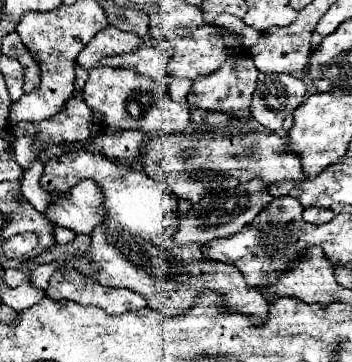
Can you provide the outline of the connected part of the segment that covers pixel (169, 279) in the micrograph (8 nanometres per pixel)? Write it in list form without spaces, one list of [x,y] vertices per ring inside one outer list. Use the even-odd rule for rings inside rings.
[[[71,150],[61,156],[53,156],[47,160],[41,186],[51,194],[67,196],[69,190],[81,180],[93,180],[103,192],[103,206],[107,220],[97,226],[91,236],[89,252],[75,256],[65,264],[49,262],[39,264],[29,270],[29,278],[35,286],[47,288],[53,272],[61,266],[77,268],[81,274],[91,276],[105,288],[127,288],[131,292],[141,294],[149,306],[165,316],[177,316],[189,310],[195,304],[197,296],[215,292],[223,298],[221,306],[235,314],[245,314],[253,324],[261,326],[269,314],[269,304],[261,296],[261,292],[249,286],[243,274],[231,264],[217,264],[213,260],[205,260],[201,256],[199,246],[193,244],[177,244],[173,240],[179,216],[177,216],[177,196],[169,190],[165,182],[157,182],[137,168],[129,164],[119,164],[109,160],[99,152],[83,152]],[[169,292],[187,292],[187,296],[179,296],[173,300]]]

